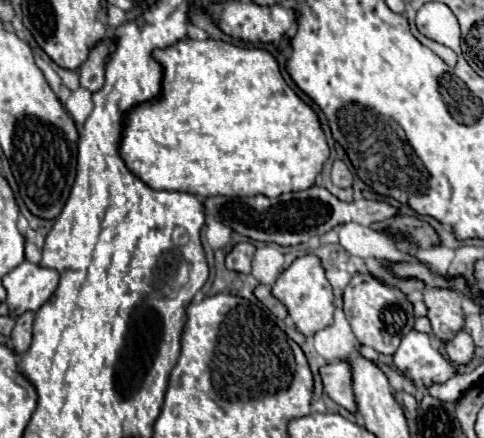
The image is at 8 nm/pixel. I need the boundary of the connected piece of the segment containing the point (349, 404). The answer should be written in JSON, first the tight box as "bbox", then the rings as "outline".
{"bbox":[320,362,356,414],"outline":[[[334,362],[320,368],[320,376],[324,382],[324,392],[342,408],[356,414],[356,398],[352,392],[352,368],[348,362]]]}

